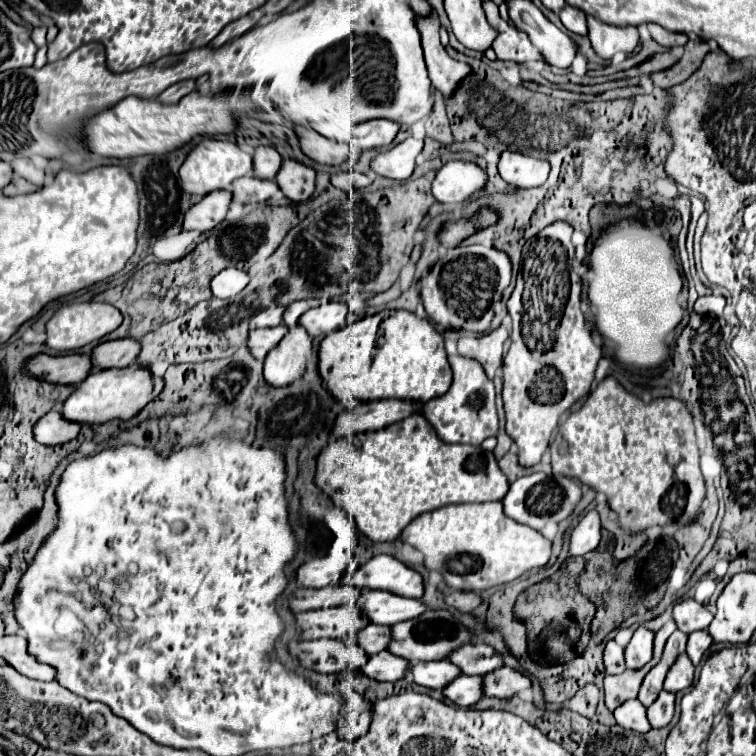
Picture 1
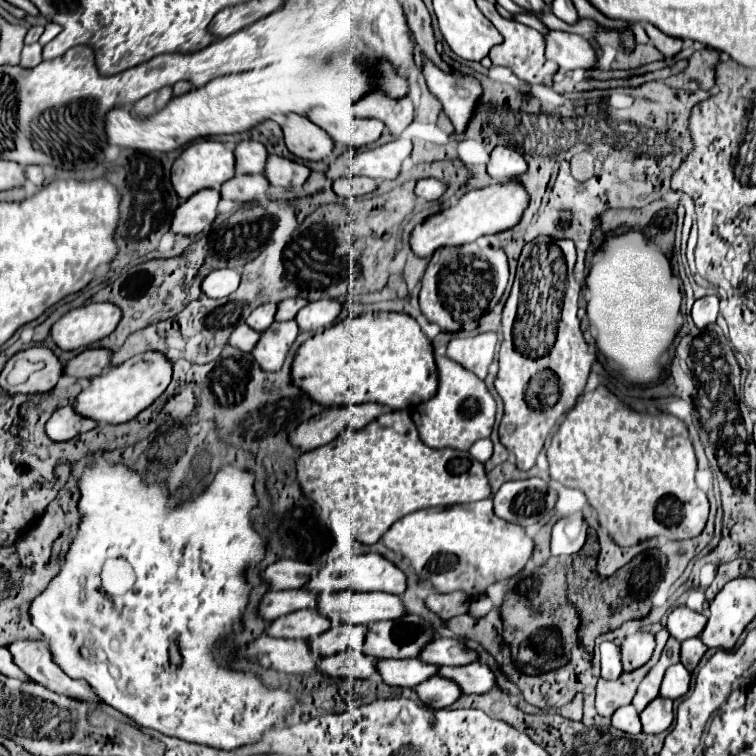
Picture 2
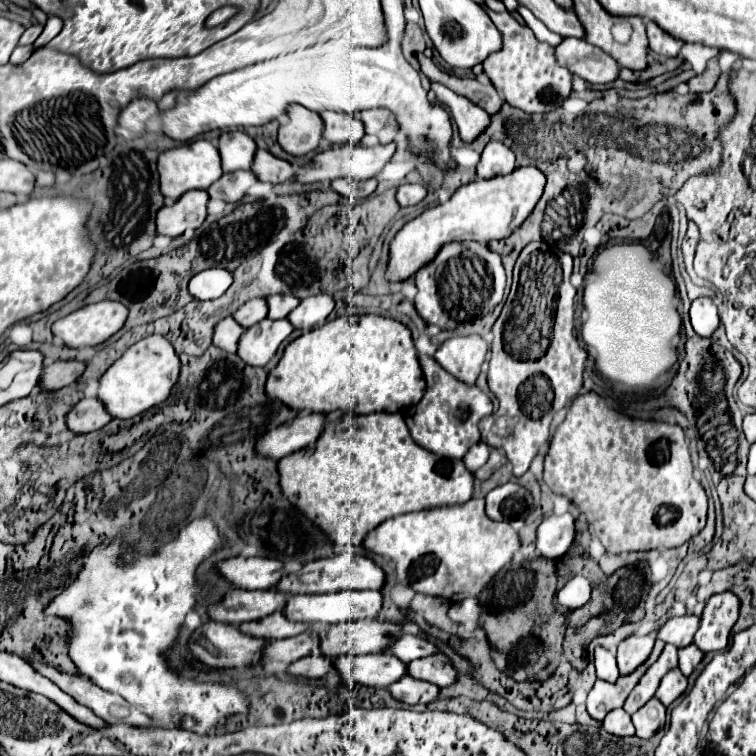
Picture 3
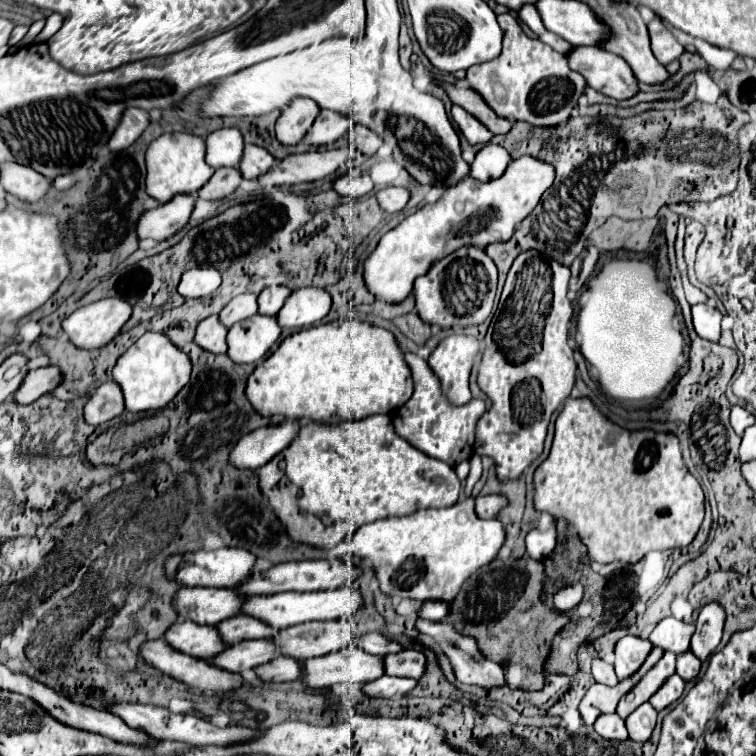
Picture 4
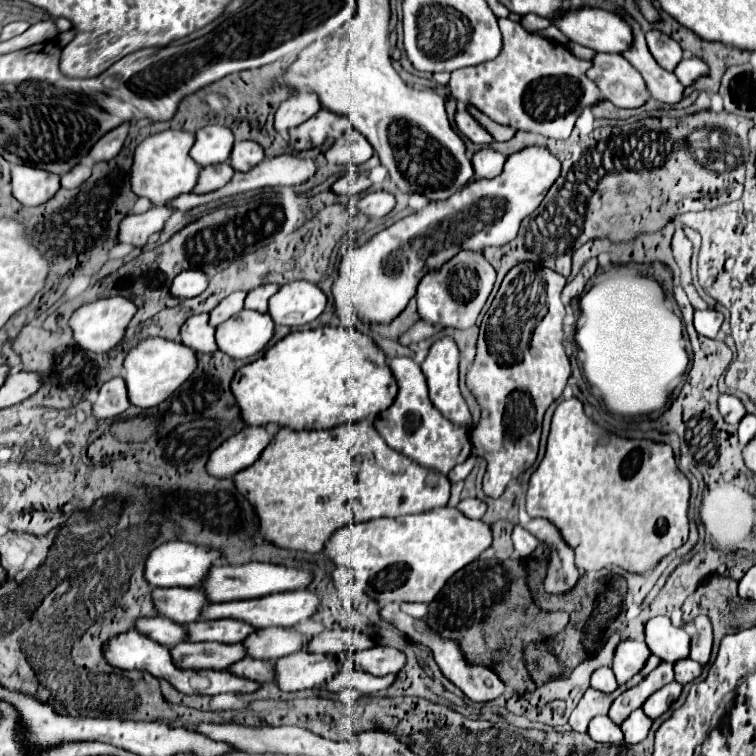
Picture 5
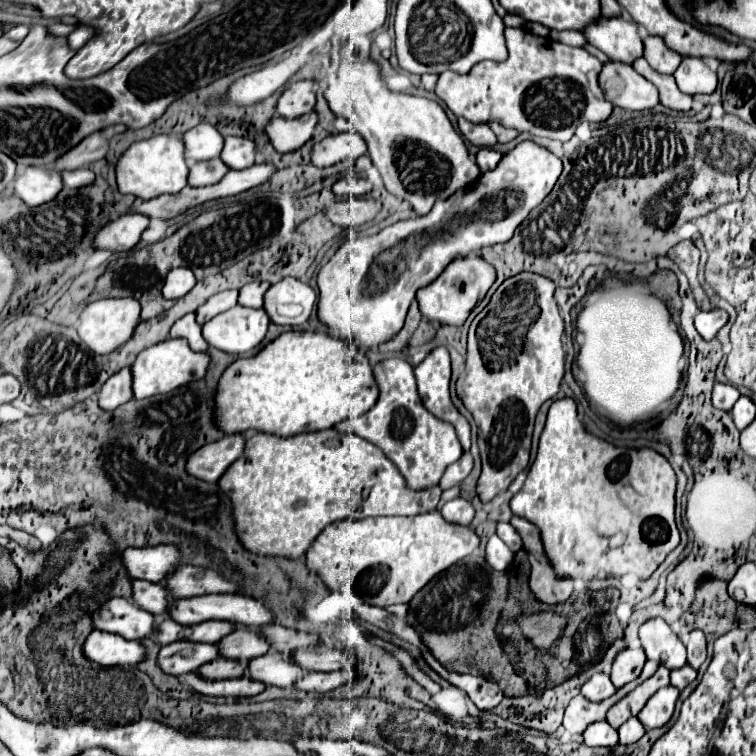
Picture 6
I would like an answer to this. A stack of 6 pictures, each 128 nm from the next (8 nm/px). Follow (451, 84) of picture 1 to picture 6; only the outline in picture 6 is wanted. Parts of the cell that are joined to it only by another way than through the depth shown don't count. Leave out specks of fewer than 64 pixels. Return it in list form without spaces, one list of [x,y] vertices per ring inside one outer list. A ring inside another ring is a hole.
[[[458,118],[458,128],[462,136],[474,146],[494,146],[496,144],[496,136],[488,128],[488,124],[472,124],[464,118]]]

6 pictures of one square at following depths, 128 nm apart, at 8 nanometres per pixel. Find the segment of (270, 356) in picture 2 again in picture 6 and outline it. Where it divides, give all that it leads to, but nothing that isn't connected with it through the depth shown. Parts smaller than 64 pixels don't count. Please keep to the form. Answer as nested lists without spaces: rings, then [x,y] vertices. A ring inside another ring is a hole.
[[[236,304],[216,316],[216,320],[208,320],[202,326],[202,336],[208,346],[230,354],[242,354],[254,350],[264,340],[268,324],[268,314],[262,308],[254,310]]]

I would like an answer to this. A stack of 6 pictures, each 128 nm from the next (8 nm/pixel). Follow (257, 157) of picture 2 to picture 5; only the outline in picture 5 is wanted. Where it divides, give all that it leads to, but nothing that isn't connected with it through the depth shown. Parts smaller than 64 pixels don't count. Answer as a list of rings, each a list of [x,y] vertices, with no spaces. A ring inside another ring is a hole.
[[[218,124],[204,126],[196,130],[196,140],[190,150],[190,156],[198,166],[212,166],[226,162],[234,144],[234,134]]]

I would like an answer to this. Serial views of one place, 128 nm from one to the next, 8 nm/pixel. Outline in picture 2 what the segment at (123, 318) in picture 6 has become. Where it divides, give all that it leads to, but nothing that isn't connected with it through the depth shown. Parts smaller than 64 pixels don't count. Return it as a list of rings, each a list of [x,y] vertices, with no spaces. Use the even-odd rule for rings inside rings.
[[[104,302],[102,306],[98,304],[86,304],[86,306],[80,306],[80,308],[74,308],[70,310],[68,314],[64,314],[54,326],[52,326],[52,338],[56,342],[58,348],[62,350],[78,350],[78,348],[86,348],[106,336],[110,336],[118,322],[122,318],[122,310],[110,302]]]

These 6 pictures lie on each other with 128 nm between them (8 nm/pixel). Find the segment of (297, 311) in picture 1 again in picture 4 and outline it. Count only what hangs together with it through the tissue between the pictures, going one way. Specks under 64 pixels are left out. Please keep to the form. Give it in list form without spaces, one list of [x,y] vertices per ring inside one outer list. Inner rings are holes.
[[[270,286],[264,288],[258,294],[258,314],[266,314],[266,316],[276,316],[276,312],[282,308],[284,300],[288,298],[290,290],[286,286]]]

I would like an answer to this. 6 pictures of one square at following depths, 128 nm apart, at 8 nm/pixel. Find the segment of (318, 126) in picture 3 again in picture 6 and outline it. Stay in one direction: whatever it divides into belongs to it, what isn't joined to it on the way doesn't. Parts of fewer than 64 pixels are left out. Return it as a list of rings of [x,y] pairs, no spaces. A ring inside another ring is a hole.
[[[314,80],[292,82],[278,98],[278,114],[284,118],[296,118],[314,110]]]

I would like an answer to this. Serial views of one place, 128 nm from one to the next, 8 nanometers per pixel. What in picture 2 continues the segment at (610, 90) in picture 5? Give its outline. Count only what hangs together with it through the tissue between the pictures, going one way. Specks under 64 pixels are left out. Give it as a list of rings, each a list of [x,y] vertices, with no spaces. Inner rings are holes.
[[[552,30],[552,36],[546,36],[546,56],[558,64],[560,70],[570,72],[576,68],[594,70],[600,68],[596,50],[592,44],[578,34]]]

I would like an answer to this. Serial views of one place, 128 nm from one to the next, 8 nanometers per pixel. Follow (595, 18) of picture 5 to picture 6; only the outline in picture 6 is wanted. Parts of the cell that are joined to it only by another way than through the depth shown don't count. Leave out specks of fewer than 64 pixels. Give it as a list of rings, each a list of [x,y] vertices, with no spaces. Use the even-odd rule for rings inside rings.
[[[600,18],[592,26],[588,24],[584,36],[614,62],[632,64],[644,54],[638,24],[628,18]]]

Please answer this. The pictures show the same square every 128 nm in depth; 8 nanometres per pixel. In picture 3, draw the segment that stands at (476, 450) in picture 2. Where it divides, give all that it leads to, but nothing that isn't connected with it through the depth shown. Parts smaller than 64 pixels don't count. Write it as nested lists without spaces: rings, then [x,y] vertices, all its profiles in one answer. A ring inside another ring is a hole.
[[[478,442],[478,444],[474,444],[474,446],[470,448],[470,452],[462,458],[462,462],[466,464],[466,468],[468,468],[470,472],[476,472],[480,466],[486,464],[488,454],[490,454],[488,446],[484,446],[482,442]]]

